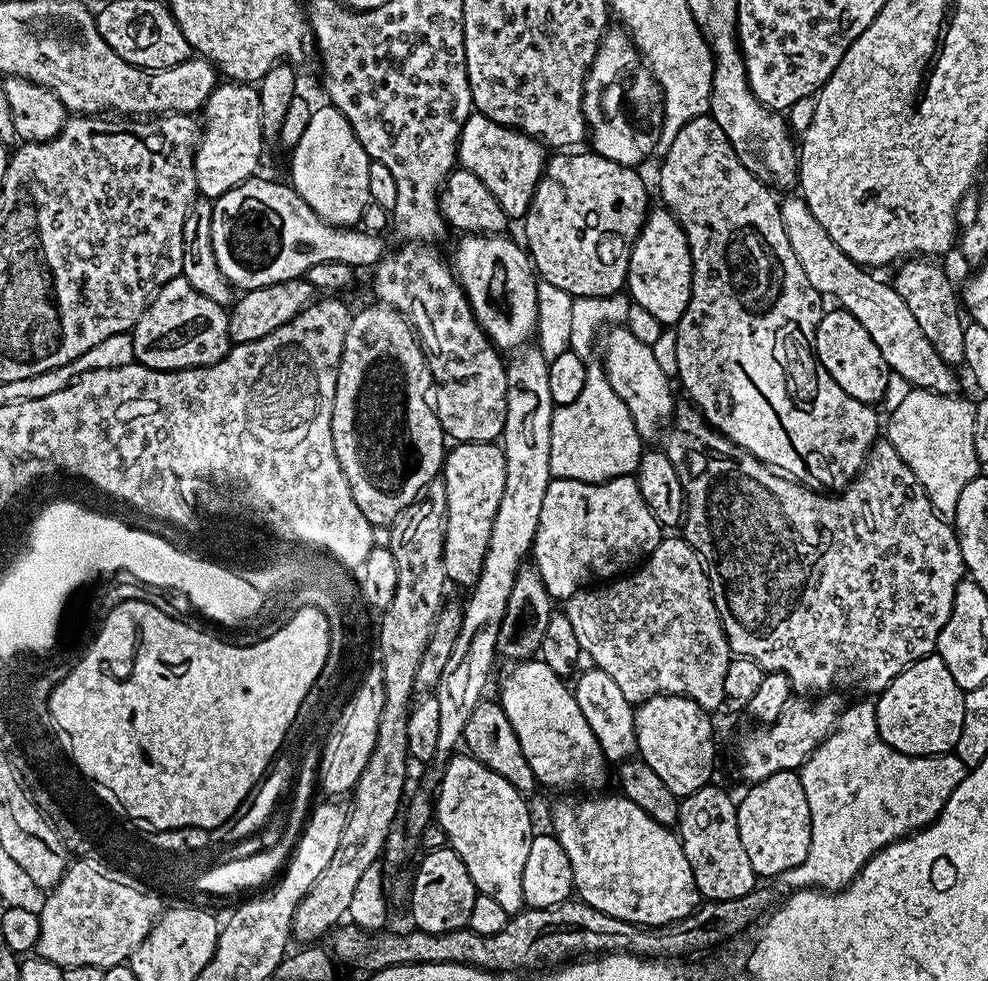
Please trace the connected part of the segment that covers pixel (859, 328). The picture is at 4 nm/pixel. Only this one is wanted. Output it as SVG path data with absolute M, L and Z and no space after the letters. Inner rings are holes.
M833 307L833 312L825 311L816 327L816 357L822 362L826 374L850 394L850 398L858 398L863 404L879 405L886 394L886 382L890 375L886 366L886 358L882 358L882 350L866 326L854 318L845 308Z

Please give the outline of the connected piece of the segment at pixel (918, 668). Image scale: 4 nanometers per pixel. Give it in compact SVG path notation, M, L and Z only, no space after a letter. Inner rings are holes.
M938 655L922 658L902 670L902 674L898 674L898 678L875 697L874 703L882 742L907 756L951 753L962 735L964 692Z

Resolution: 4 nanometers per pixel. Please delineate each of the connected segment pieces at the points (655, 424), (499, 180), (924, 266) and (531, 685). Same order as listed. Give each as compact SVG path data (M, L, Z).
M612 326L607 332L602 357L604 373L610 386L614 386L614 394L626 402L626 410L630 410L630 418L634 418L641 441L649 442L665 431L667 420L672 416L672 384L656 357L657 349L653 345L634 338L626 326Z
M473 111L460 131L460 140L456 143L456 155L459 167L470 170L486 185L486 190L498 198L502 210L509 221L523 221L526 210L534 196L534 190L546 163L545 145L539 140L520 132L516 128L507 128L482 113Z
M908 258L896 270L894 287L898 294L902 294L902 302L910 306L922 334L926 334L934 350L938 350L942 362L953 366L963 365L966 320L962 315L962 300L958 295L957 285L956 288L952 285L952 280L944 273L943 266L932 258Z
M538 658L513 663L500 684L498 702L518 734L518 746L534 770L537 785L548 788L585 788L592 794L608 780L610 761L598 746L594 730L578 707L576 693L566 685L565 677L554 674L546 662Z

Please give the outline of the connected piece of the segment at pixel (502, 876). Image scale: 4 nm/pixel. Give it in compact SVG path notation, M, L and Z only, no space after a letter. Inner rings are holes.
M456 754L447 761L444 777L440 780L440 789L434 792L434 820L444 831L447 847L453 848L462 858L477 893L502 905L502 910L515 914L525 907L522 894L522 870L526 866L526 857L530 855L530 842L534 835L532 812L528 809L525 797L517 788L510 786L502 774L494 774L482 762L470 754Z

